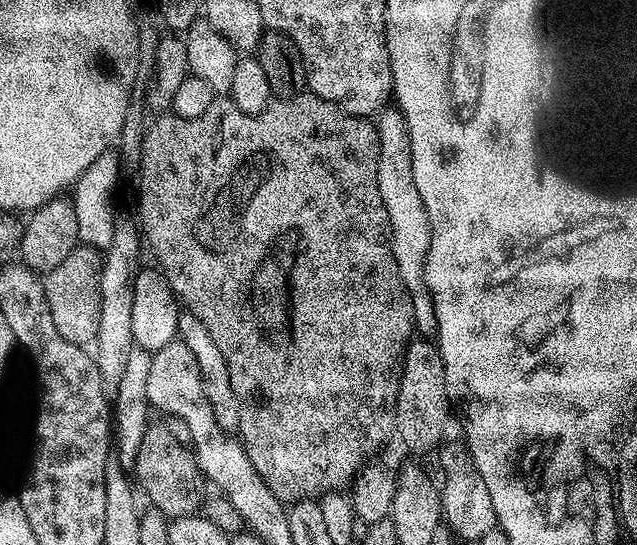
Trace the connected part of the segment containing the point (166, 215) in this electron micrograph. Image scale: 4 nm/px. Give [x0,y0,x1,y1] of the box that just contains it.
[139,90,415,502]

